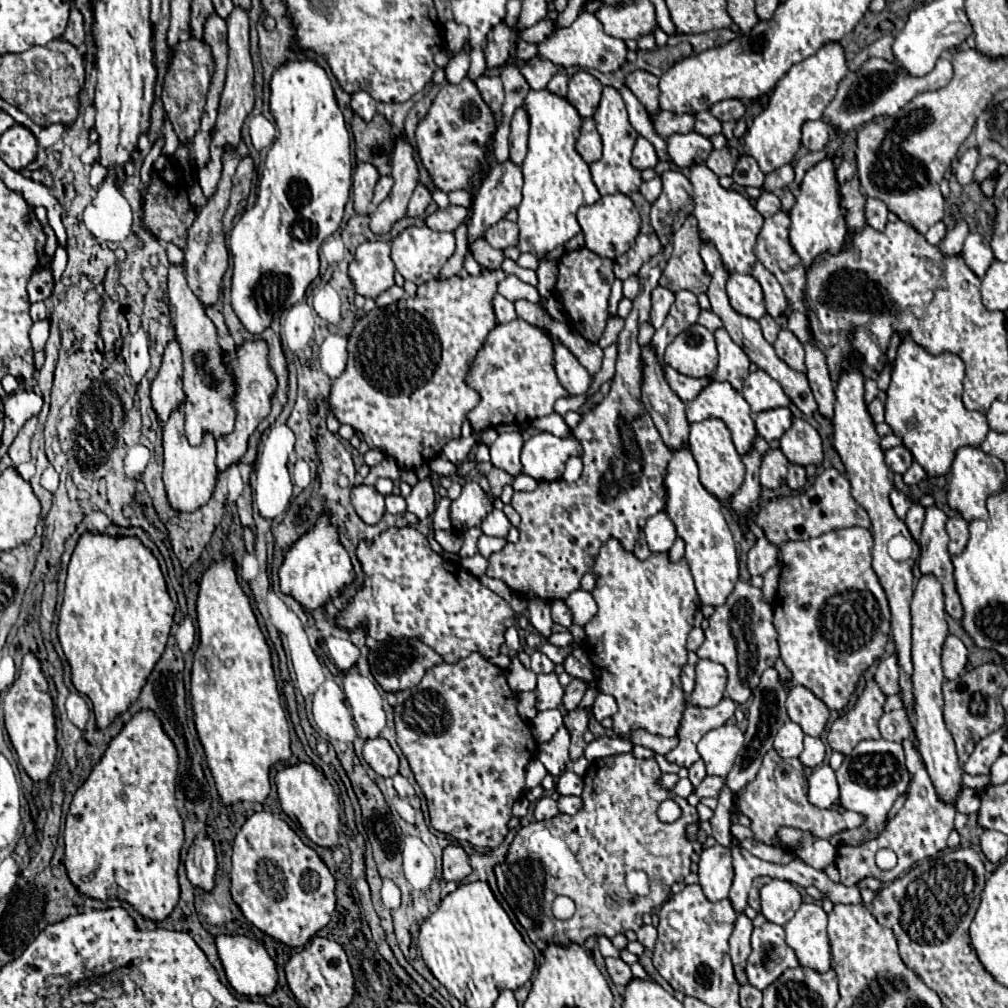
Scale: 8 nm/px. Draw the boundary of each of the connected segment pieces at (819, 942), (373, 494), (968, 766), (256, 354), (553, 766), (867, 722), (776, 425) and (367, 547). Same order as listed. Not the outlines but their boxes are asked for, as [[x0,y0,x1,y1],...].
[[784,902,830,972],[352,486,384,524],[964,730,1004,776],[216,340,276,472],[538,726,570,778],[828,680,886,754],[756,408,792,442],[336,528,514,664]]

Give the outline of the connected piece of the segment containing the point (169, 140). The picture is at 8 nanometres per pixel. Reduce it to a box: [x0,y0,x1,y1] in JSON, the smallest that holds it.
[162,120,180,156]

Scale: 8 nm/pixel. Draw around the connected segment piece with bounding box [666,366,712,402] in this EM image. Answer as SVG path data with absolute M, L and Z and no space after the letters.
M666 366L666 380L678 394L678 398L682 398L682 402L690 402L704 390L706 382L710 382L712 378L686 378L684 374L678 374L676 370L670 370L670 366Z

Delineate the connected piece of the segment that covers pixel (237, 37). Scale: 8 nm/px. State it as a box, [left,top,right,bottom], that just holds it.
[196,6,256,198]

